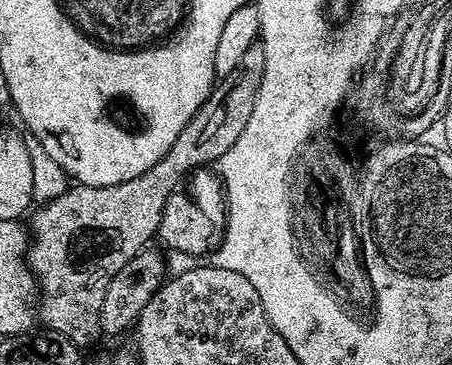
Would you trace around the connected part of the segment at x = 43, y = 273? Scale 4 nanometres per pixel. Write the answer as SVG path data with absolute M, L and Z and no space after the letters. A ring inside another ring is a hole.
M254 41L246 49L246 53L242 53L238 65L234 65L234 69L223 75L212 88L207 101L198 108L194 117L190 117L186 129L178 133L178 141L174 141L174 145L166 149L166 157L162 157L162 161L154 161L154 165L150 165L146 173L138 173L138 177L130 181L122 181L118 185L69 186L68 191L62 193L62 197L37 206L31 212L33 215L32 223L30 222L28 268L36 276L38 284L38 319L41 324L45 323L48 326L45 328L49 332L64 335L75 347L81 349L91 348L93 346L91 343L96 338L101 338L102 301L106 301L106 289L110 281L142 250L142 245L151 244L148 242L157 238L166 201L173 191L177 190L192 172L215 164L222 157L222 153L226 153L226 149L230 149L230 145L238 141L242 129L246 129L246 124L250 121L254 101L258 101L258 85L262 85L264 75L266 75L264 44Z

